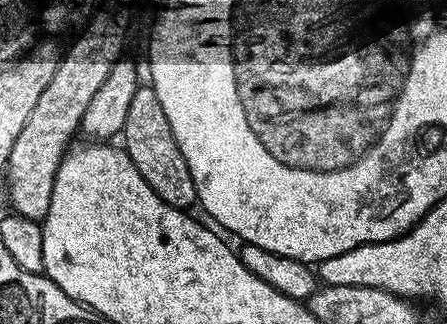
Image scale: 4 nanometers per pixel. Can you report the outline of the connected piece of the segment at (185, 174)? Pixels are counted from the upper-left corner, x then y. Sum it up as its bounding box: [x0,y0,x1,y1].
[120,86,198,210]

